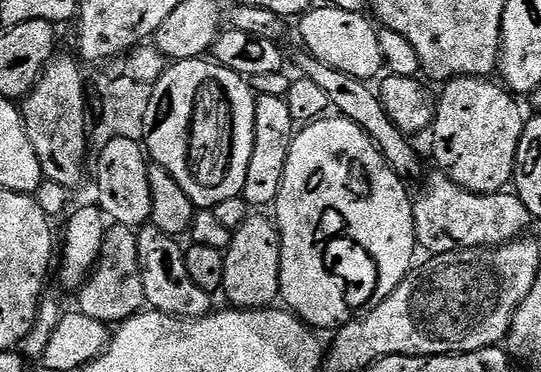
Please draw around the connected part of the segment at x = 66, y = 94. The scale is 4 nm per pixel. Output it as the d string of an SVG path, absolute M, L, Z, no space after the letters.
M53 55L36 85L19 105L26 138L30 146L34 146L44 178L69 190L75 190L83 182L84 163L90 149L90 122L88 124L88 112L84 109L84 76L80 73L77 57L72 56Z

